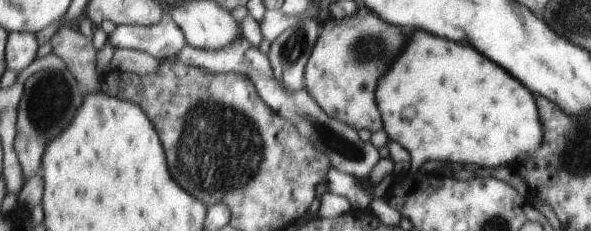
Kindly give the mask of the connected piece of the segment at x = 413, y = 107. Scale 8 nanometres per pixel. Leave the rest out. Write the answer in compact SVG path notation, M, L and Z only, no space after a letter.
M415 32L409 48L403 52L403 58L395 62L393 72L389 70L379 80L379 110L383 110L383 129L389 139L399 143L411 155L412 174L431 158L455 164L479 164L487 168L509 167L519 157L538 152L545 138L535 96L521 82L485 56L477 54L475 48L457 46L451 40L437 38L427 32Z

